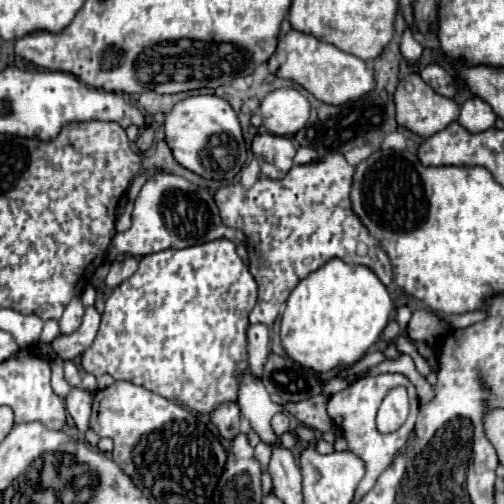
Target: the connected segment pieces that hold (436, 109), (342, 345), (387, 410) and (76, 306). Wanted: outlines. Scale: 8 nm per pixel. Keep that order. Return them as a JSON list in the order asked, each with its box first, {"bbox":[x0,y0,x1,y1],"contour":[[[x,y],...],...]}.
[{"bbox":[395,72,459,138],"contour":[[[417,72],[407,74],[395,92],[395,108],[397,108],[397,122],[399,126],[423,136],[423,138],[431,138],[433,134],[445,130],[449,124],[457,122],[459,118],[459,104],[453,98],[445,98],[441,94],[437,94],[429,84],[425,84],[421,80],[421,76]]]},{"bbox":[281,258,393,372],"contour":[[[333,258],[291,292],[281,316],[281,342],[289,358],[315,372],[347,368],[377,344],[391,310],[393,300],[371,268]]]},{"bbox":[377,387,405,432],"contour":[[[397,387],[389,392],[389,396],[385,396],[377,412],[379,432],[395,432],[401,428],[401,422],[405,422],[405,391],[404,387]]]},{"bbox":[59,300,83,334],"contour":[[[71,300],[59,320],[59,328],[61,328],[61,334],[71,334],[75,332],[79,326],[81,326],[81,318],[83,318],[83,304],[79,300]]]}]

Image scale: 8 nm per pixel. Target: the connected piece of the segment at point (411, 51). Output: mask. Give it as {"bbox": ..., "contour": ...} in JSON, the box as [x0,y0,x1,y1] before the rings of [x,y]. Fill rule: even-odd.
{"bbox":[401,30,423,62],"contour":[[[405,30],[403,38],[401,38],[401,52],[409,62],[417,62],[421,52],[423,52],[423,46],[413,38],[411,30]]]}

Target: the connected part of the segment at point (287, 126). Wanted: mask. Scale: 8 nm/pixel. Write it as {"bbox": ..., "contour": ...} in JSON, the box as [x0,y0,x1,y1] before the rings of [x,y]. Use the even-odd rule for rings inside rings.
{"bbox":[261,88,309,136],"contour":[[[277,88],[263,98],[261,118],[267,132],[293,136],[309,120],[309,100],[295,88]]]}

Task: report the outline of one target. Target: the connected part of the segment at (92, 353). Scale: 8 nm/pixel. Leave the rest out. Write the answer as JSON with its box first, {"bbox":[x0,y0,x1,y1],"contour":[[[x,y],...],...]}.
{"bbox":[81,238,257,414],"contour":[[[221,238],[221,240],[213,240],[209,244],[197,244],[197,246],[189,246],[183,250],[169,248],[169,250],[147,254],[141,258],[139,270],[131,278],[127,278],[125,282],[121,282],[117,288],[111,290],[111,294],[105,302],[105,312],[101,316],[101,328],[99,328],[93,344],[83,352],[81,366],[85,372],[89,372],[97,378],[103,374],[109,374],[115,380],[127,380],[135,386],[143,386],[167,400],[177,400],[177,402],[185,404],[187,408],[197,410],[201,414],[211,414],[225,402],[237,402],[239,382],[241,382],[241,376],[247,372],[247,328],[249,328],[249,312],[253,310],[255,302],[257,302],[257,282],[251,276],[245,262],[241,260],[241,256],[237,254],[235,244],[231,240]]]}

